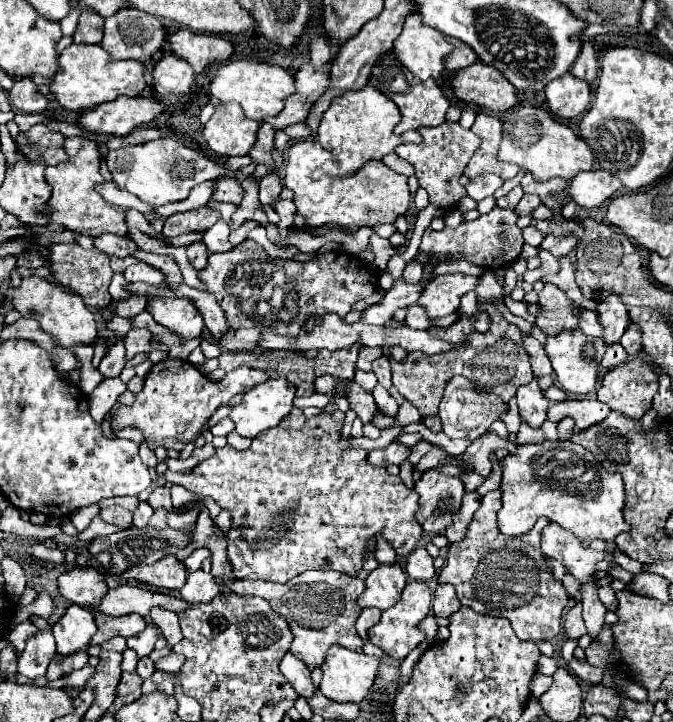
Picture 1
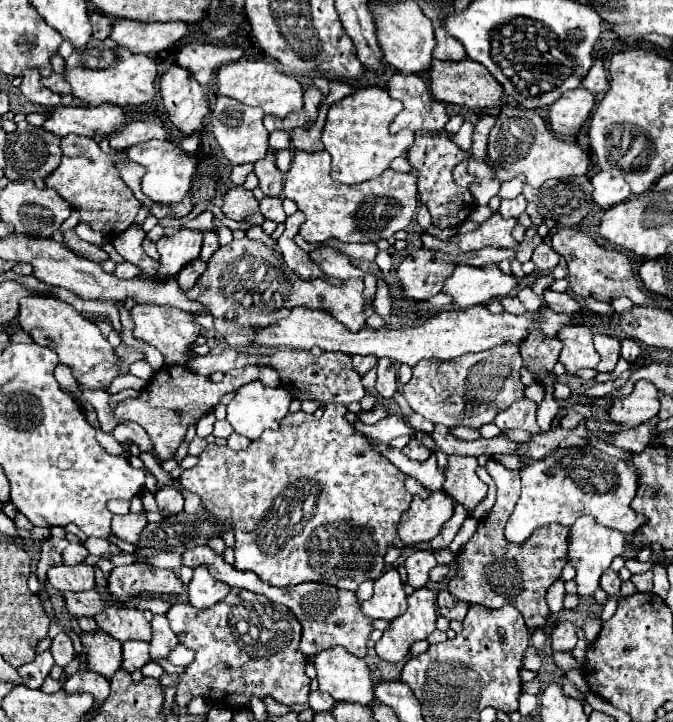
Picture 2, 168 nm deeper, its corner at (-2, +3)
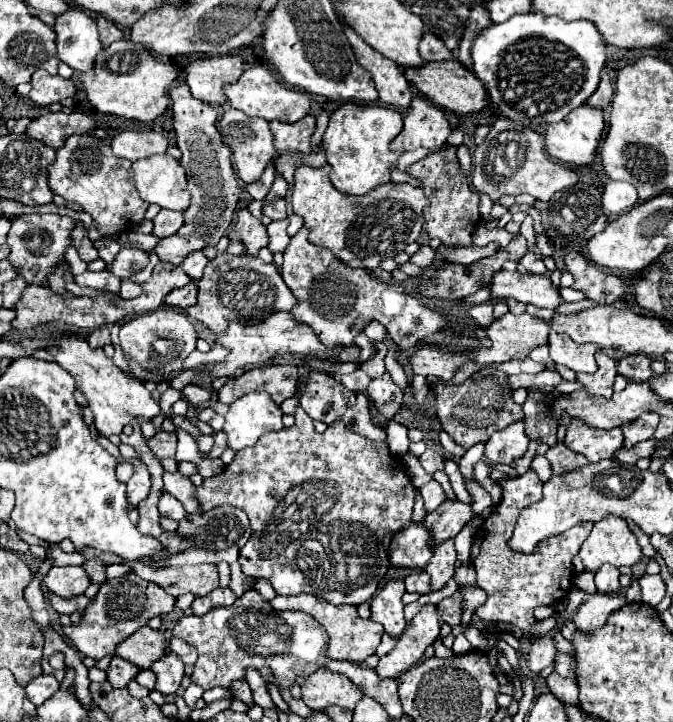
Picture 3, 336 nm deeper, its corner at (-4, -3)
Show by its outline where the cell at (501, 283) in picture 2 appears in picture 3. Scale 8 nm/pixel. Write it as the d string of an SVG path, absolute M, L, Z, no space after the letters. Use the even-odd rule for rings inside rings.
M497 271L489 283L493 299L517 299L521 303L531 303L537 307L555 309L561 303L561 295L553 289L551 279L545 275L521 275L519 271Z

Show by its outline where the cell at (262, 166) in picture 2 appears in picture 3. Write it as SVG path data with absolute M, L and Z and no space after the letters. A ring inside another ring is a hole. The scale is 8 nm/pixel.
M277 197L275 201L263 201L263 215L267 215L269 219L283 219L287 217L287 211L285 211L285 199L283 197Z

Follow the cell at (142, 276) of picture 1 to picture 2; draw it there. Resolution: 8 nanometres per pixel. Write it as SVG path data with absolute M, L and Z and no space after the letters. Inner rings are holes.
M123 261L123 263L119 263L119 265L115 267L115 277L119 277L119 279L133 279L139 271L141 271L141 269L135 267L133 263Z

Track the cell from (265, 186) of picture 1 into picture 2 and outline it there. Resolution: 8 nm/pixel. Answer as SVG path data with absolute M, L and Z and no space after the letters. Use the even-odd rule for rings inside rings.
M265 197L261 201L261 215L265 219L275 221L275 223L285 223L285 219L287 219L283 205L281 205L281 199L271 199L271 197Z

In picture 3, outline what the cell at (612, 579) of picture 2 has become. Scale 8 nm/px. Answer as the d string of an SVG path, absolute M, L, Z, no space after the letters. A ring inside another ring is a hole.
M601 565L601 569L595 573L595 585L599 593L605 593L605 595L619 593L621 591L619 569L615 569L613 565Z

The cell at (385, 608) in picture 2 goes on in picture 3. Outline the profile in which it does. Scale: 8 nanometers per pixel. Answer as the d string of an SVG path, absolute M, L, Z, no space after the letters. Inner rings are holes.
M391 579L373 599L371 599L371 619L385 627L389 635L401 635L405 629L403 617L403 597L405 585L401 579Z

